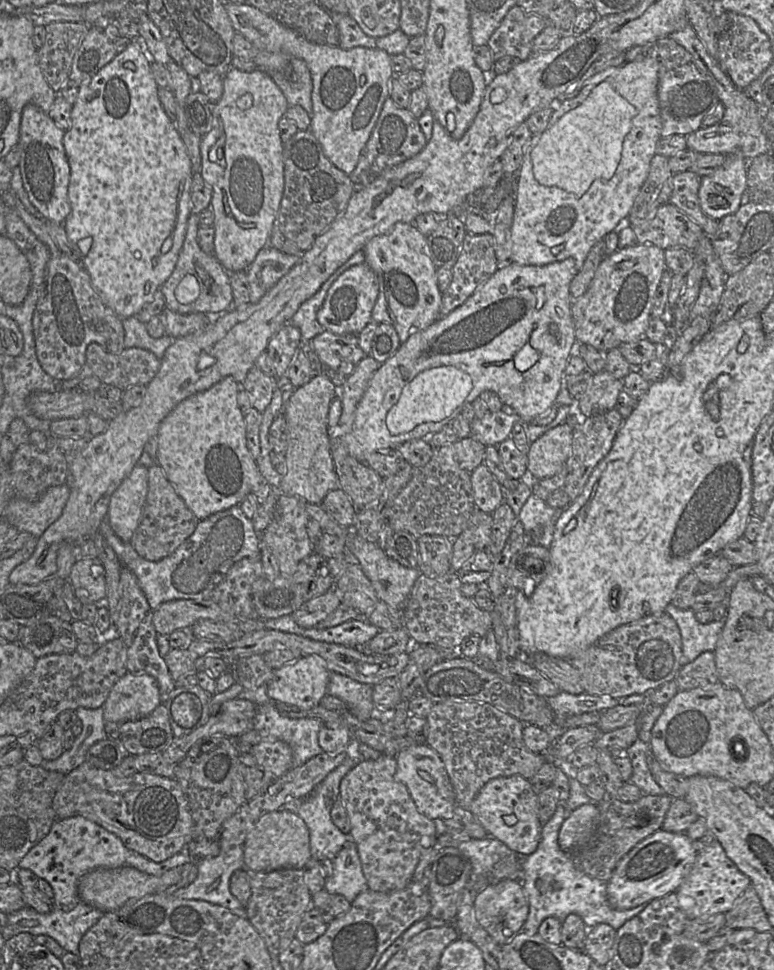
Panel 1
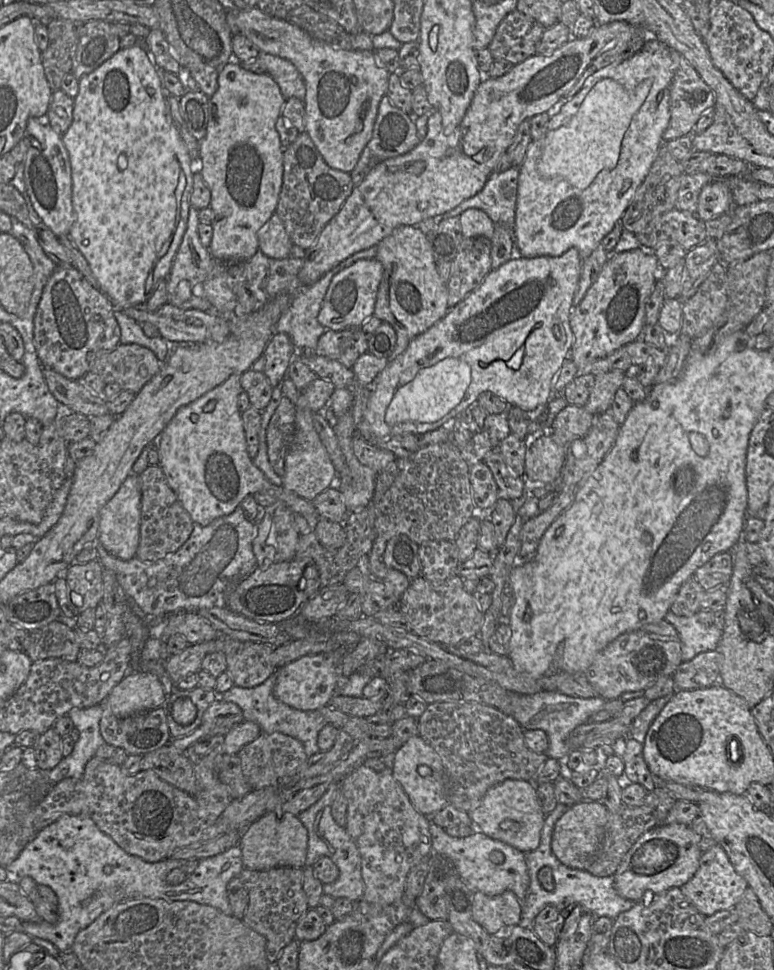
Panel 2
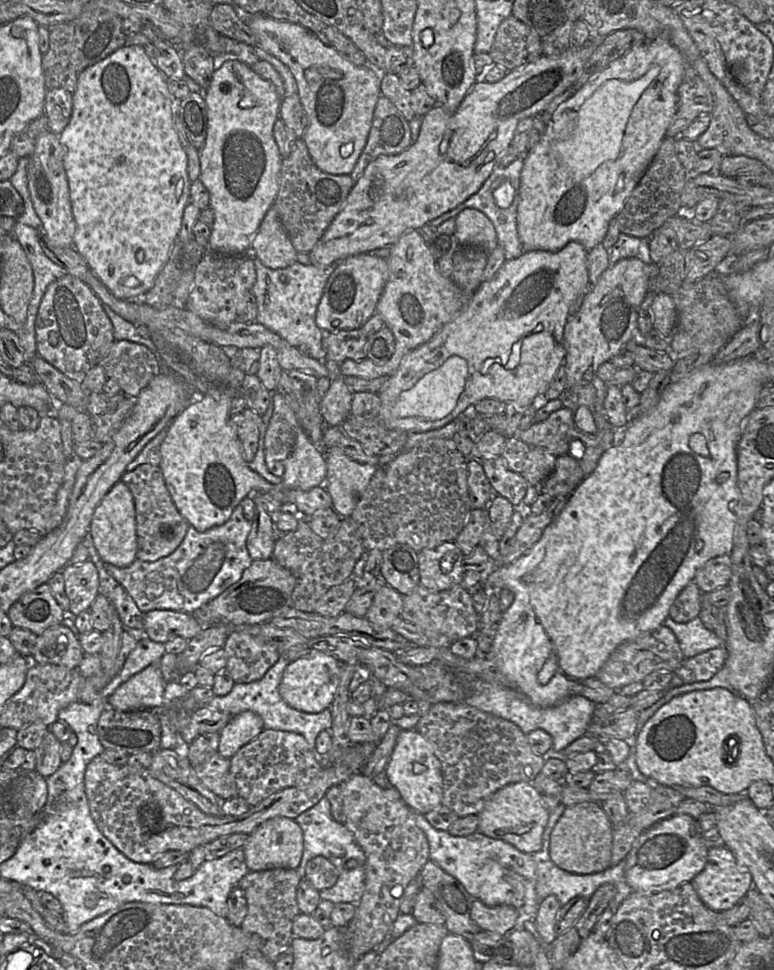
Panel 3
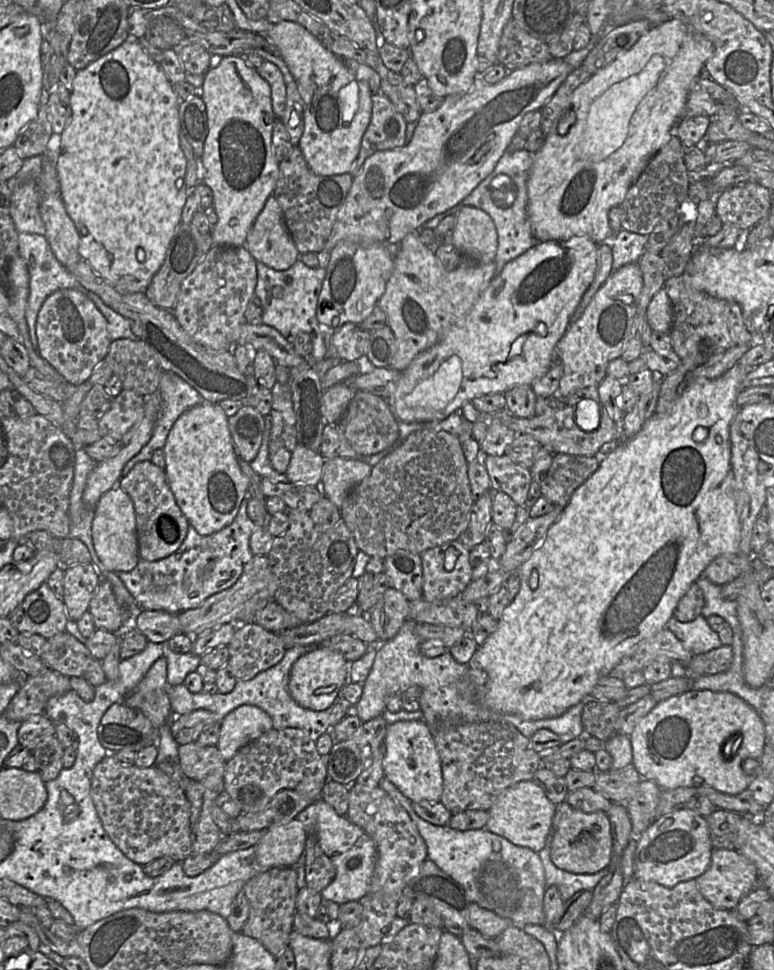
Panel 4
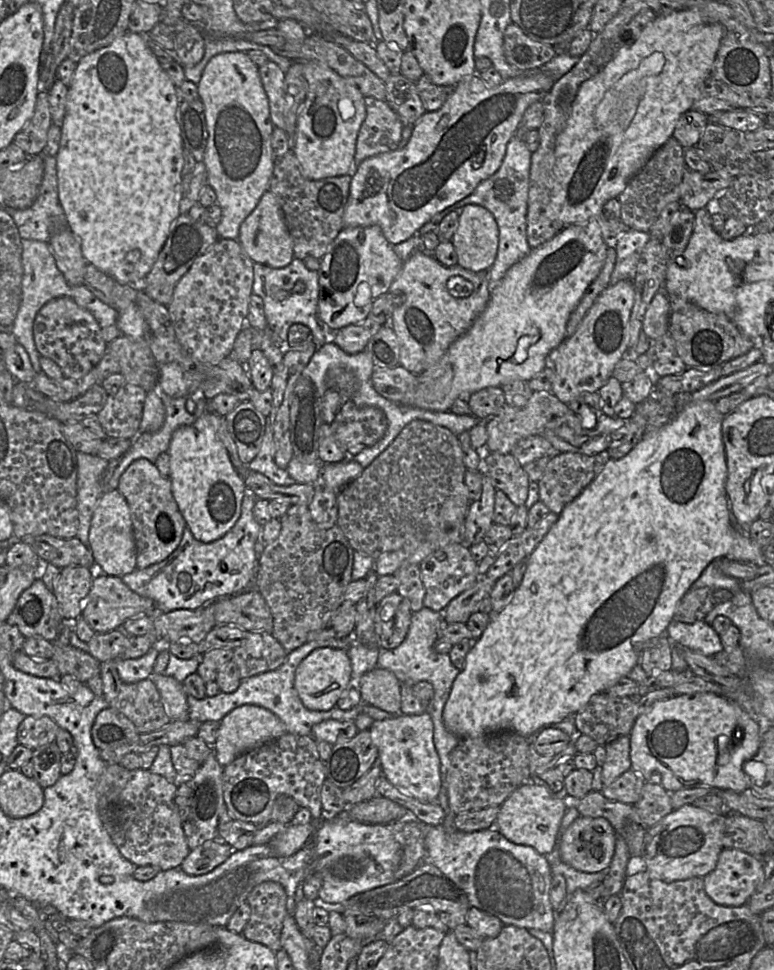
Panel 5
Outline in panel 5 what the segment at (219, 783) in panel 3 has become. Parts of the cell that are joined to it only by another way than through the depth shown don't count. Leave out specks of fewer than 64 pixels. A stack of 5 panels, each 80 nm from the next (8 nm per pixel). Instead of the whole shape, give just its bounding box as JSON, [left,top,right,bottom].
[170,737,214,785]

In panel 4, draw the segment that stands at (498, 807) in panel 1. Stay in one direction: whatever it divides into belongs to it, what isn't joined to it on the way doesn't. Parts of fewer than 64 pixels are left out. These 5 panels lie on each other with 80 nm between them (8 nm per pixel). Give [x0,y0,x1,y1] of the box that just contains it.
[485,780,556,853]

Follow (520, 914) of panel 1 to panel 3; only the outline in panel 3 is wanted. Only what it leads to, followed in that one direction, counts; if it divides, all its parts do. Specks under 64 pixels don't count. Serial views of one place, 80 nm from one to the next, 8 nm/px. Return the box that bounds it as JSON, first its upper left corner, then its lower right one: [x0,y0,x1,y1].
[470,899,520,936]

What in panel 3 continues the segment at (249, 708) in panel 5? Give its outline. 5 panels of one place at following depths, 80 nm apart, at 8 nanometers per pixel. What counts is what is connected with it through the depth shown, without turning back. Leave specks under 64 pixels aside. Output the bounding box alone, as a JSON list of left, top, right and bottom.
[218,711,264,759]

